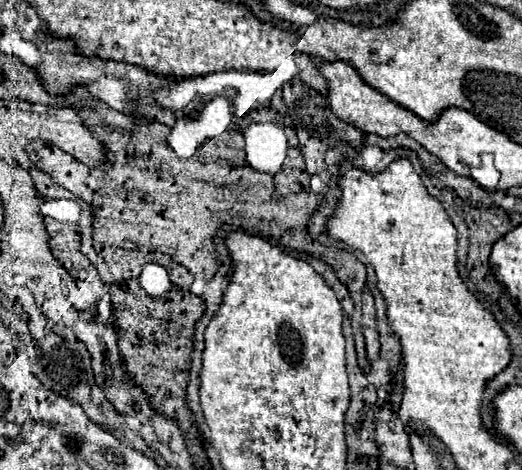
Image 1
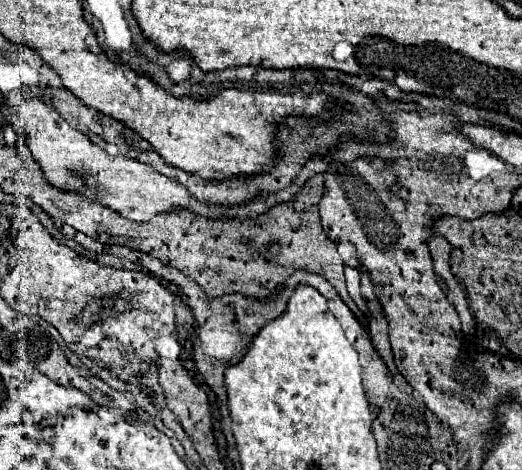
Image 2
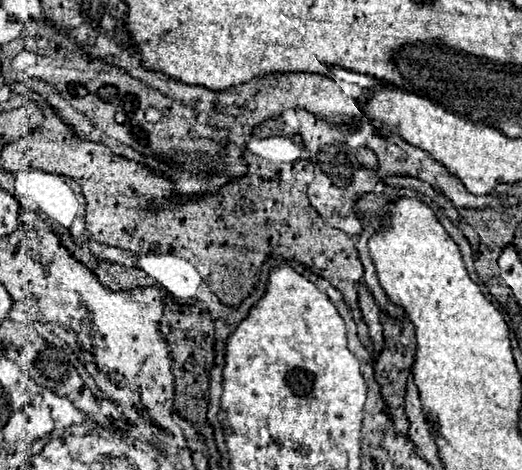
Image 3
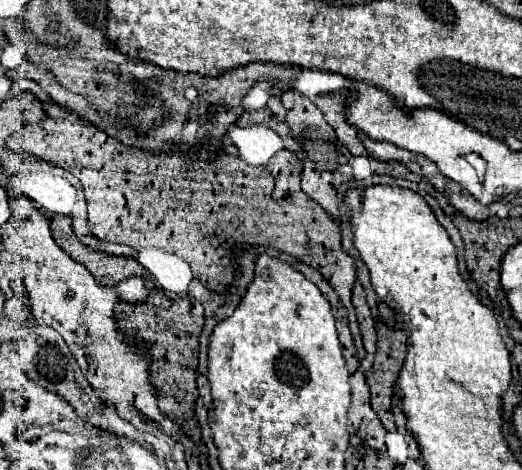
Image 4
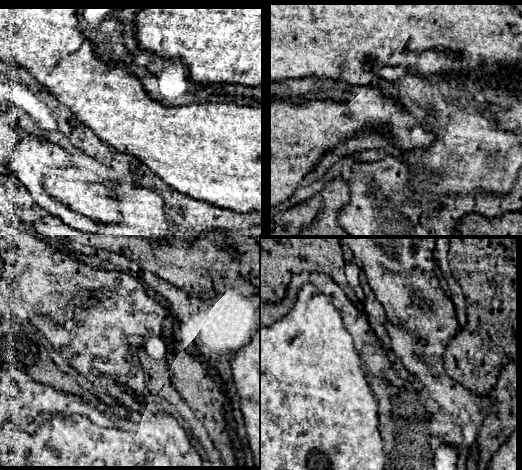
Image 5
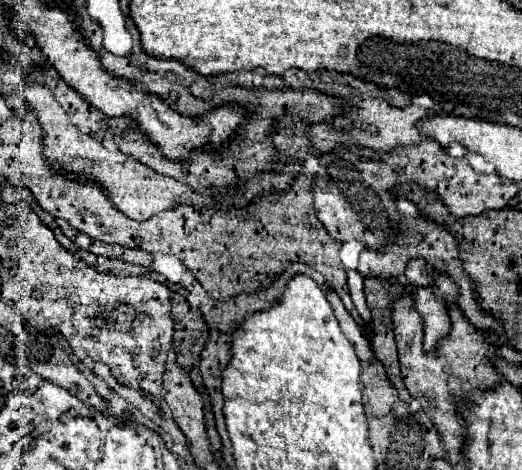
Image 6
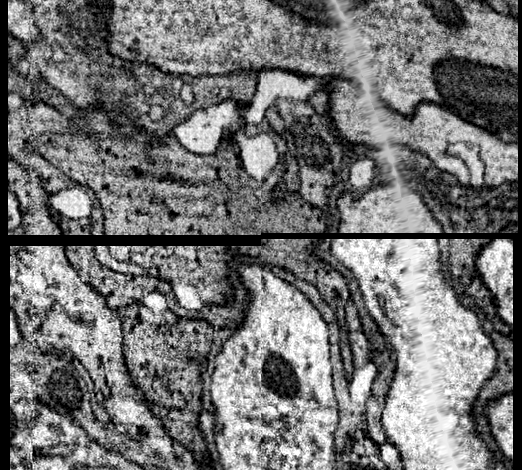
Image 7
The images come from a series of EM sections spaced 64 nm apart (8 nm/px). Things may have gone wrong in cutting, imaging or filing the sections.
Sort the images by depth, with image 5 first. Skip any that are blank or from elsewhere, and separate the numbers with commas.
5, 2, 6, 3, 4, 7, 1

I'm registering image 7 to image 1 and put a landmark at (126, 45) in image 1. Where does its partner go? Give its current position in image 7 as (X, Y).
(145, 43)

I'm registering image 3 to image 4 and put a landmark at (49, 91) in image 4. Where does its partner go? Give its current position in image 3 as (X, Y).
(57, 99)

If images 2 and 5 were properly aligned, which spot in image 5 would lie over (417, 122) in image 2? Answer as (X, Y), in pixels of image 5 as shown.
(433, 116)

